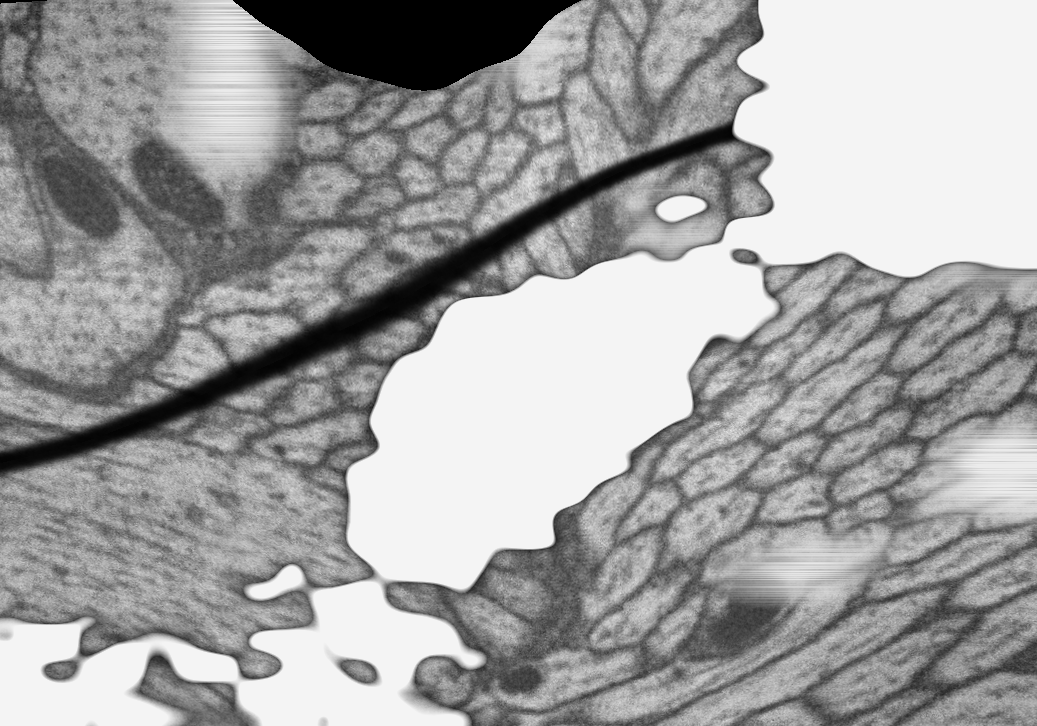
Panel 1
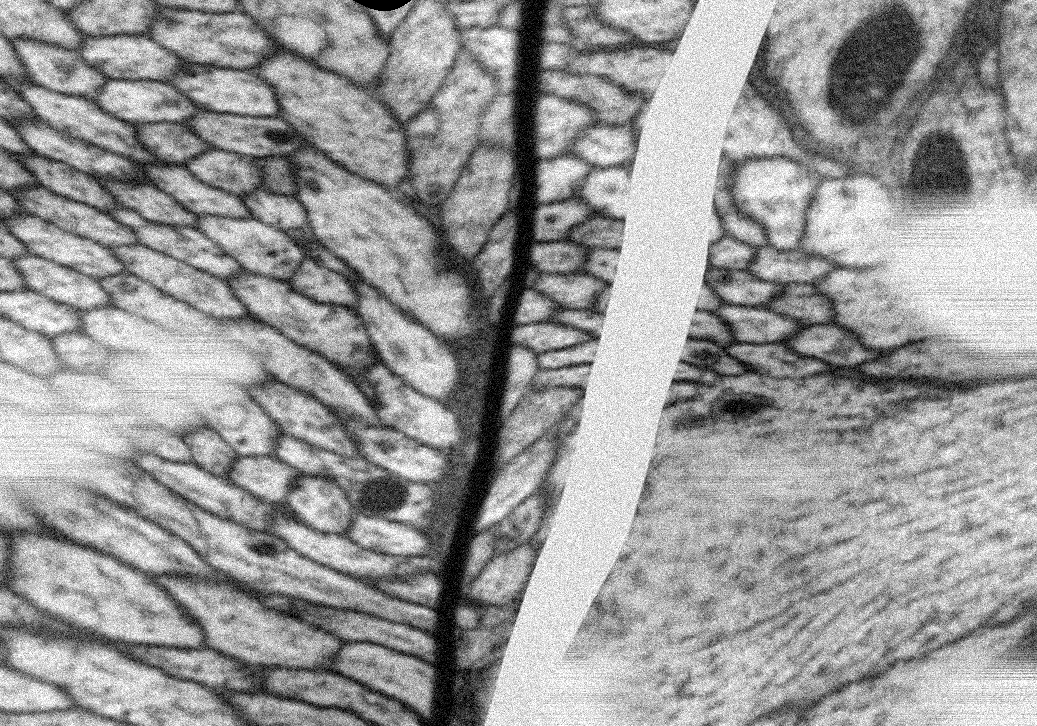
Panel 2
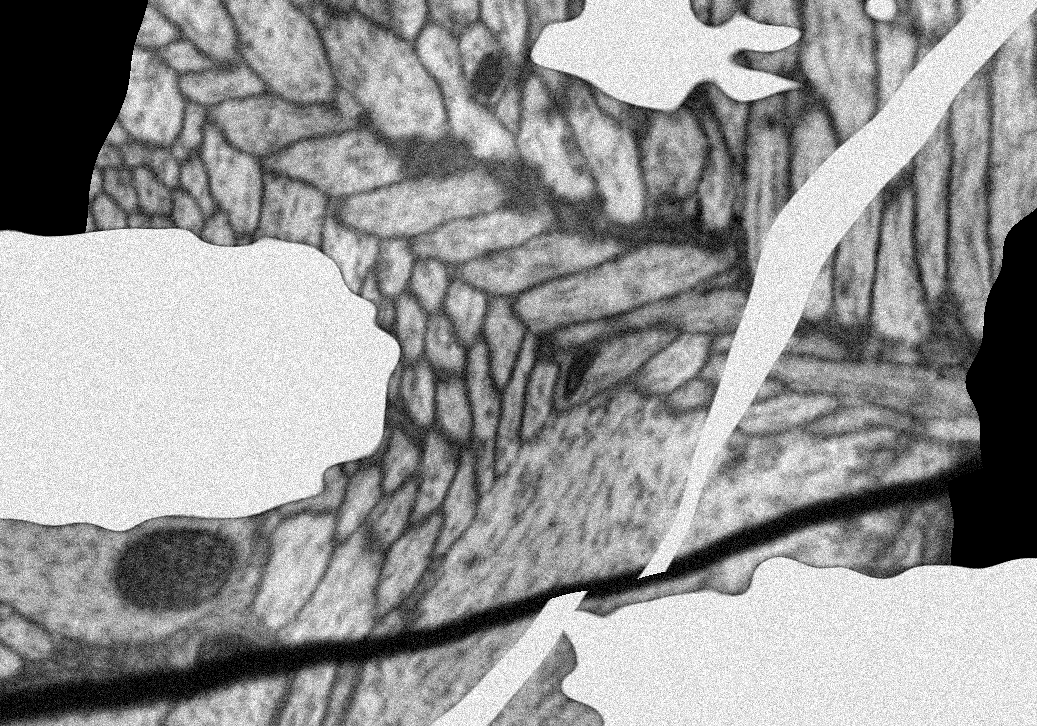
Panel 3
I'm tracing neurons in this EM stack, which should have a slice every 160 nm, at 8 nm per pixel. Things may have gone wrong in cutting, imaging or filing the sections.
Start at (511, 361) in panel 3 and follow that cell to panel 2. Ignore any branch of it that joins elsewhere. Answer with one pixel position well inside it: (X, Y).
(544, 337)

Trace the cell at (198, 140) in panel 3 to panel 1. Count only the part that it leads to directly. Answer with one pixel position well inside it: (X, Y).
(540, 126)

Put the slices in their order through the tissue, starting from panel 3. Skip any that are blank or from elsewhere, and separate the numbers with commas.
3, 2, 1

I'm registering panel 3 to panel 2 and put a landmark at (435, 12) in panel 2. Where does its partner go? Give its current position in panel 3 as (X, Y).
(191, 128)

